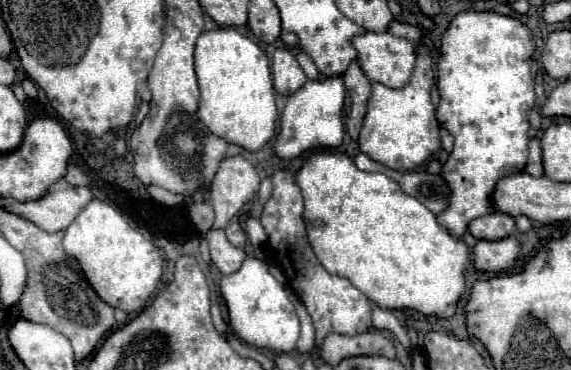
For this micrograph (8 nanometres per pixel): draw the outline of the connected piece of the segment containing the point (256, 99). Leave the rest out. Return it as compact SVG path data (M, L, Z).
M231 26L203 32L195 44L195 74L197 74L197 82L199 82L199 90L201 90L197 118L215 136L221 136L227 142L239 144L245 150L259 150L271 140L271 136L275 134L275 120L277 120L271 68L269 68L269 60L267 60L265 52L253 40L249 40L247 36L241 36Z

